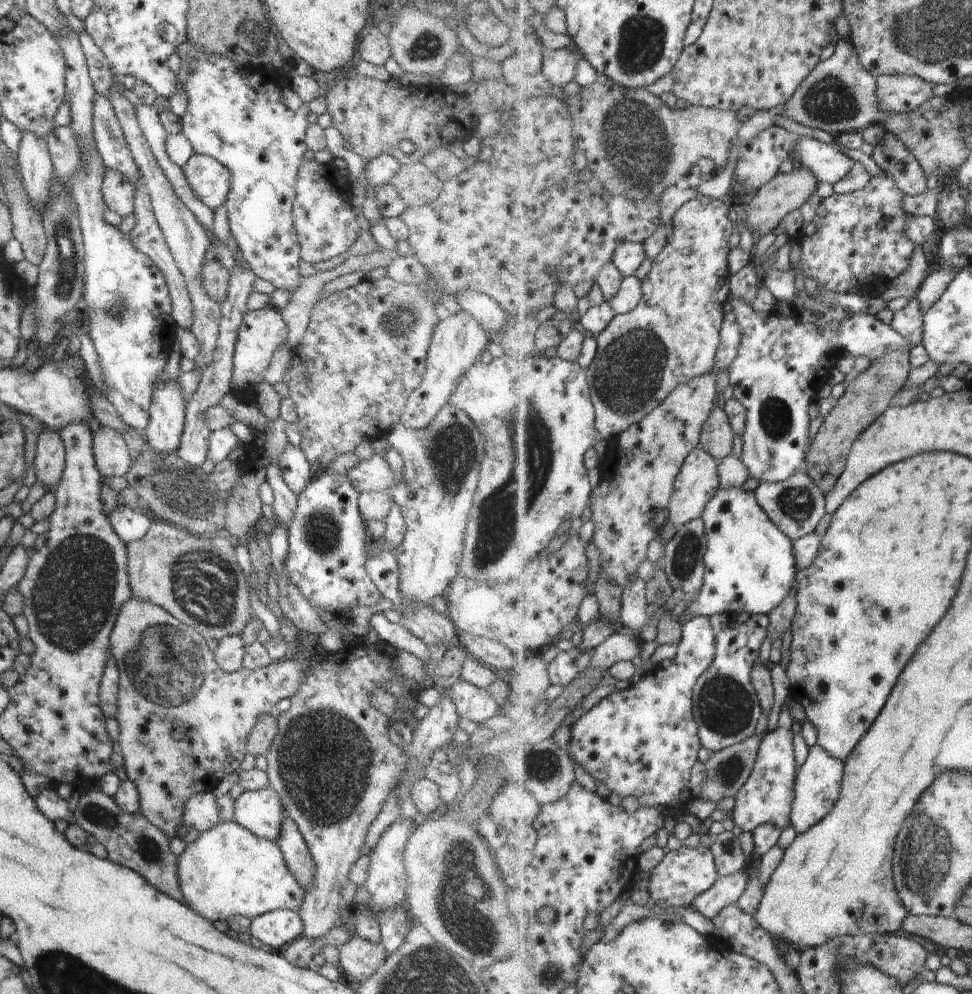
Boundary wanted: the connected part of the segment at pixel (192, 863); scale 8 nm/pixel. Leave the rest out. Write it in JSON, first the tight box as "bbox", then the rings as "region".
{"bbox":[176,820,306,922],"region":[[[222,820],[212,830],[200,833],[194,842],[186,844],[185,850],[176,857],[176,864],[178,864],[178,882],[186,904],[194,912],[212,922],[228,920],[234,916],[252,920],[256,916],[282,909],[298,912],[306,896],[306,890],[288,870],[277,842],[256,838],[252,832],[248,832],[246,828],[233,821]]]}

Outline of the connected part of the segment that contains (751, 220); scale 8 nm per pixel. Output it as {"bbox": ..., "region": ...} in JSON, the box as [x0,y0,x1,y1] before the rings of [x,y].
{"bbox":[740,164,819,236],"region":[[[803,164],[802,168],[793,168],[788,173],[778,174],[772,182],[766,184],[766,187],[759,189],[755,198],[746,206],[746,217],[740,222],[741,227],[745,227],[747,223],[750,229],[758,231],[761,233],[761,236],[766,236],[770,232],[777,233],[782,227],[784,218],[792,210],[802,208],[810,200],[810,196],[818,190],[818,182],[819,179],[814,172]]]}

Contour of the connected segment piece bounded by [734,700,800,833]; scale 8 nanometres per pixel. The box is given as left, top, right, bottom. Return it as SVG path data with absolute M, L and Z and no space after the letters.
M785 702L780 714L781 724L775 731L770 731L762 743L754 774L748 784L737 794L737 807L734 821L744 832L754 833L762 824L774 824L778 828L788 828L793 822L793 802L796 800L798 780L798 762L794 748L794 732L791 722L795 721L792 706Z

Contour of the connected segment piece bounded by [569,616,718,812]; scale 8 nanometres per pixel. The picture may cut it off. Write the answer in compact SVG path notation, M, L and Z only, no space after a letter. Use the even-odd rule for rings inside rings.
M709 616L694 617L686 626L682 627L683 633L681 636L681 643L679 644L678 656L674 658L672 664L663 668L657 667L656 670L646 673L646 676L642 677L642 680L636 684L631 684L626 690L614 690L607 697L600 700L600 702L590 709L585 715L581 716L572 726L572 732L570 732L569 750L572 754L572 758L584 768L585 771L590 773L596 781L604 783L611 792L617 792L620 798L626 798L628 796L634 796L640 803L640 807L648 806L648 808L663 809L670 805L677 804L684 809L682 803L682 792L684 788L692 782L692 768L698 764L698 752L702 750L701 739L701 725L698 724L697 717L694 716L694 690L696 690L696 684L708 670L710 666L714 664L716 660L716 648L718 648L718 636L714 632L714 626L712 626L712 620Z

